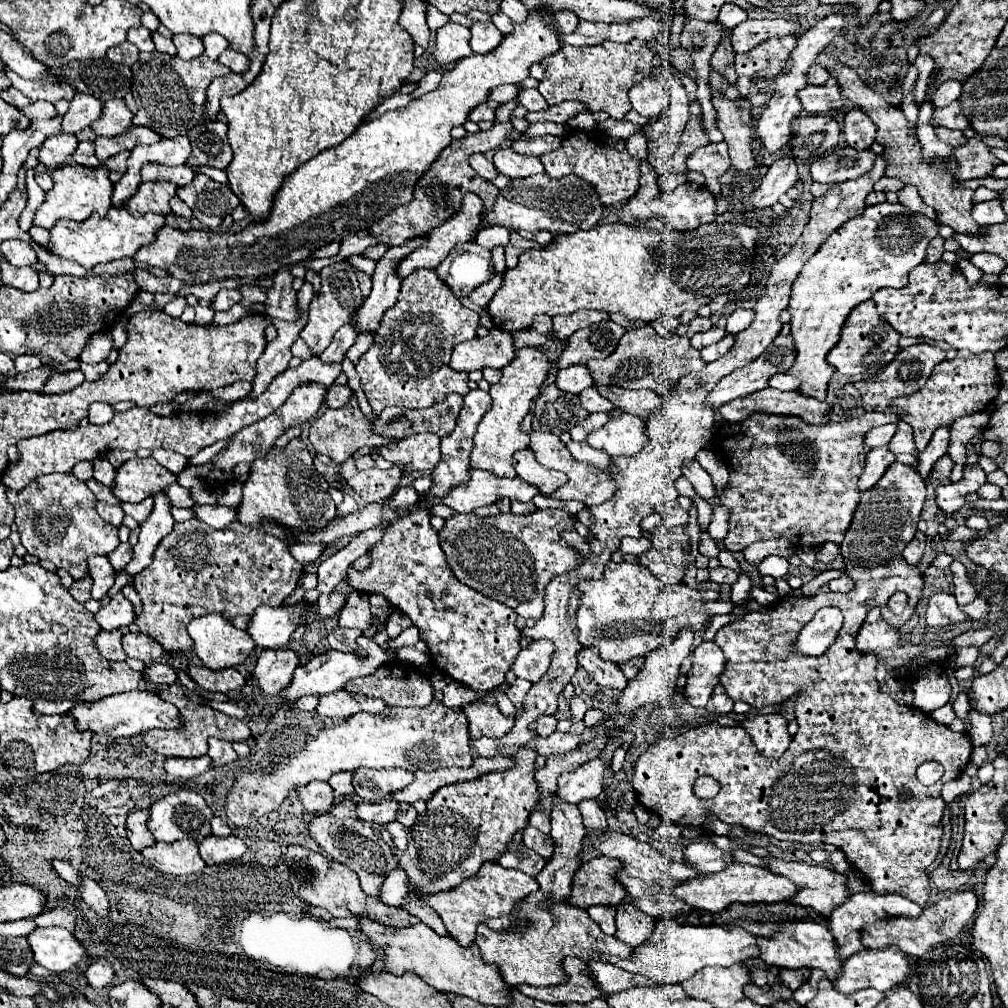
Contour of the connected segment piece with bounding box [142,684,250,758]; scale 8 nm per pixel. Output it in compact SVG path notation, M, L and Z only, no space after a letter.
M170 684L170 686L162 686L158 688L158 694L162 696L162 700L172 702L178 712L180 712L180 722L182 726L176 730L150 730L146 734L142 734L144 742L148 748L152 748L154 752L162 754L162 756L178 756L178 758L196 758L196 756L204 756L208 750L208 738L216 736L228 742L246 742L250 738L250 728L244 720L226 716L206 704L198 704L194 700L190 700L180 684Z

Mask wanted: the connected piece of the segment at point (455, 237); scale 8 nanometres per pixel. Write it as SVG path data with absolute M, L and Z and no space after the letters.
M466 194L460 212L442 226L434 228L430 232L430 238L426 238L426 242L418 250L402 258L402 262L398 264L398 276L406 278L420 268L434 270L456 244L470 242L474 234L472 228L478 226L480 210L482 210L482 200L476 194Z

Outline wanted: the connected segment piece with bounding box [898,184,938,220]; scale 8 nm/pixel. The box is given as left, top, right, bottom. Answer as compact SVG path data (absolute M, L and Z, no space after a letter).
M906 184L906 186L898 192L898 202L900 202L902 206L906 206L906 208L918 212L918 214L924 214L924 216L932 218L932 220L938 218L936 212L934 212L934 208L930 208L928 204L924 204L924 200L920 198L916 186L912 186L912 184Z

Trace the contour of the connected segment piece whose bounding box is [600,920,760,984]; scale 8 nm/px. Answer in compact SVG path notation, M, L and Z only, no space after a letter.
M664 920L664 922L658 922L654 926L654 932L652 936L640 944L638 948L634 948L634 956L622 960L622 958L616 958L616 956L610 956L606 958L604 954L600 958L604 958L606 962L610 964L616 964L628 972L634 972L634 974L642 974L650 980L656 980L658 984L680 984L682 980L690 978L692 974L696 974L700 968L704 966L732 966L732 964L738 964L738 962L744 962L748 958L758 958L760 950L758 950L758 944L756 944L756 936L746 932L744 928L732 928L732 930L726 930L722 926L692 926L692 924L680 924L676 920Z

